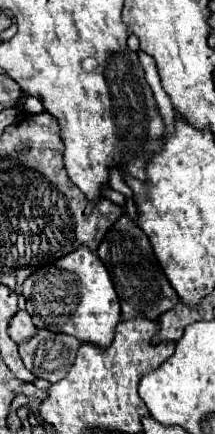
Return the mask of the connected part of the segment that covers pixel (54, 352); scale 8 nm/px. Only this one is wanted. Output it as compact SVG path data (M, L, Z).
M38 329L28 343L20 343L20 357L24 365L36 375L50 383L60 381L76 359L80 341L72 335L52 333L48 329Z

